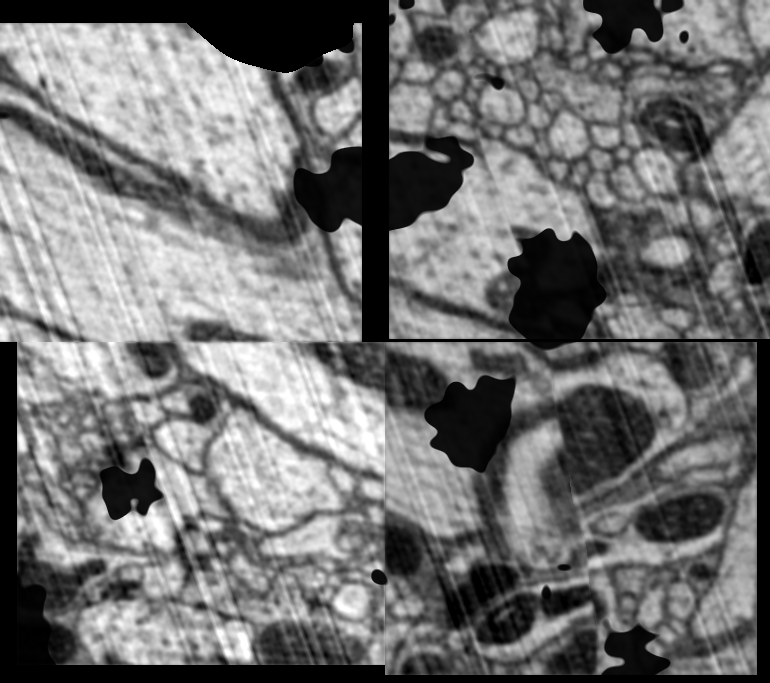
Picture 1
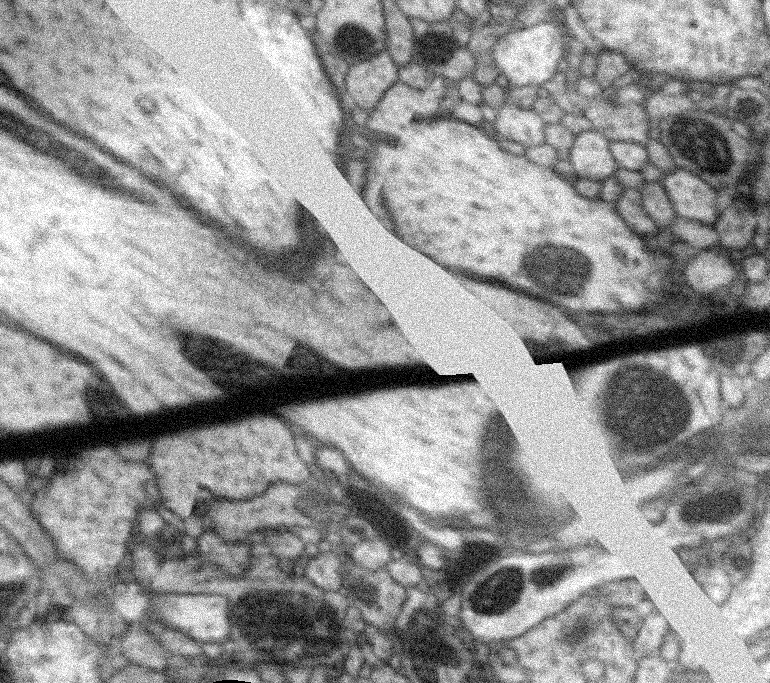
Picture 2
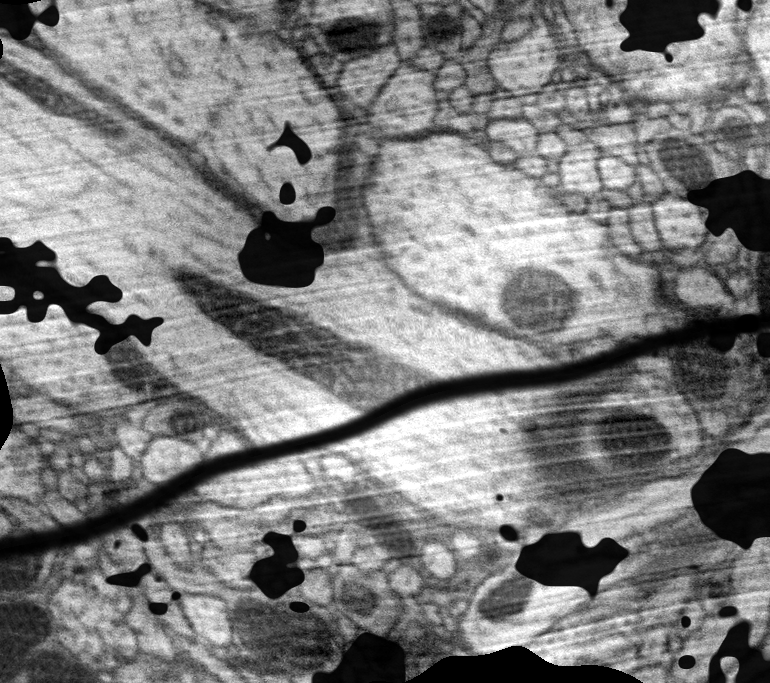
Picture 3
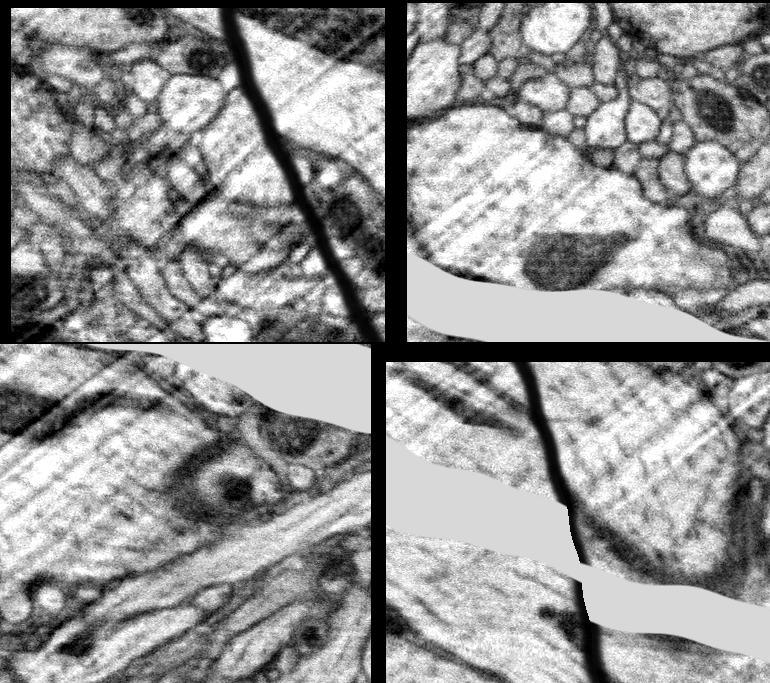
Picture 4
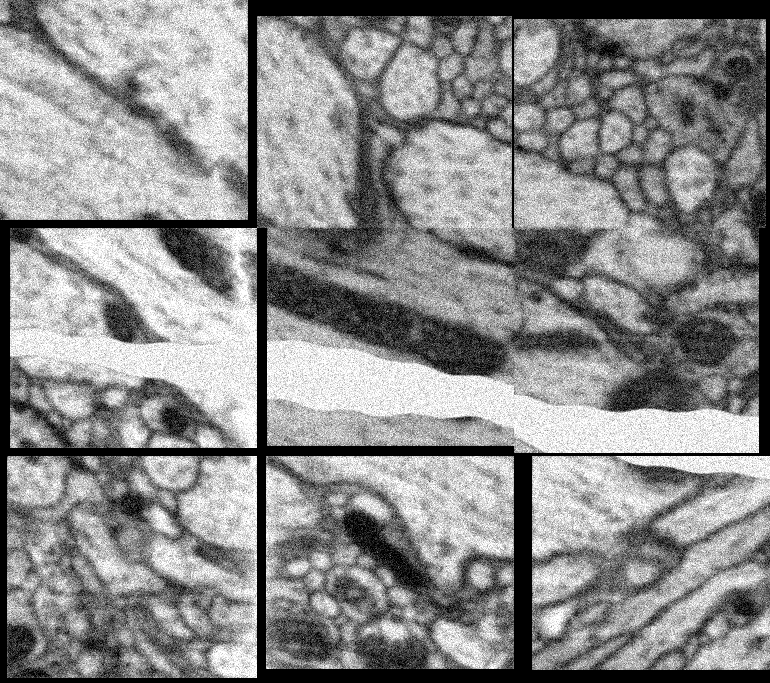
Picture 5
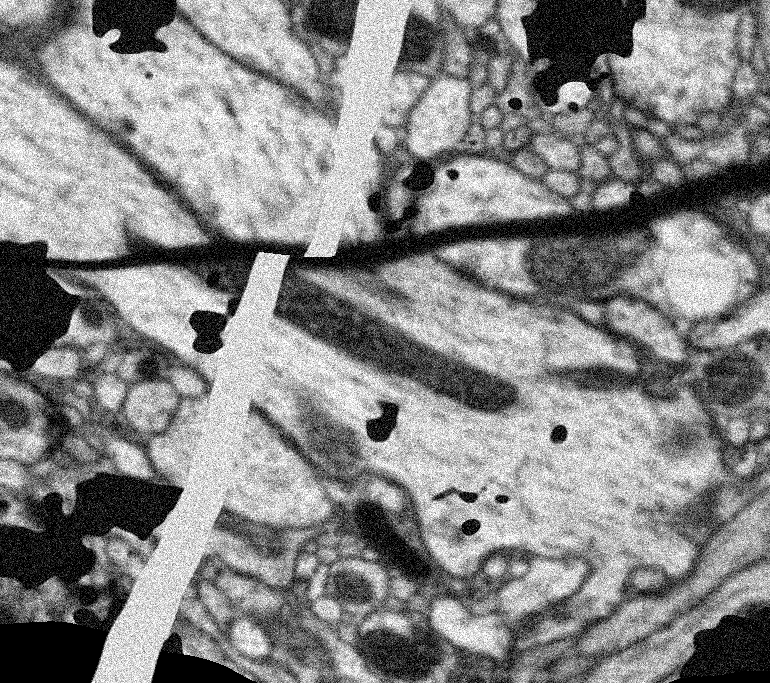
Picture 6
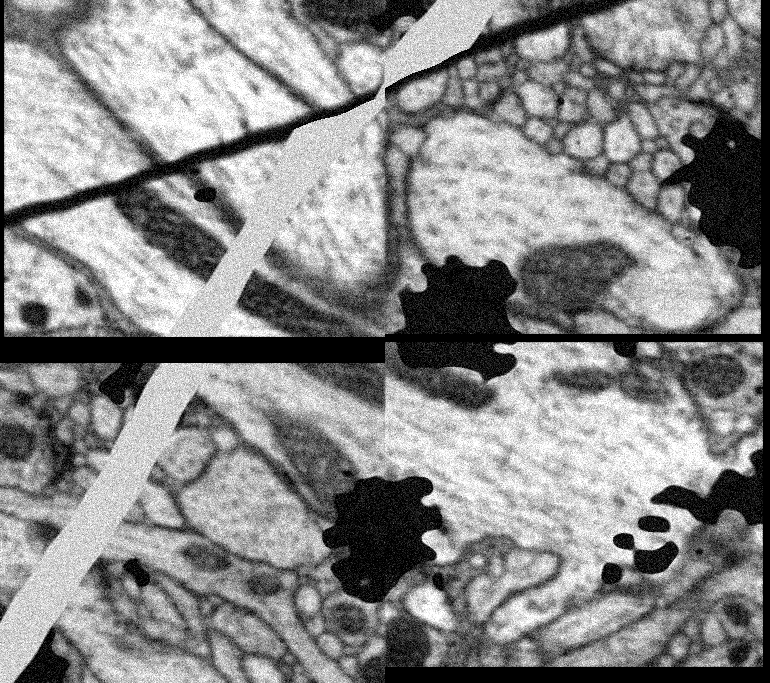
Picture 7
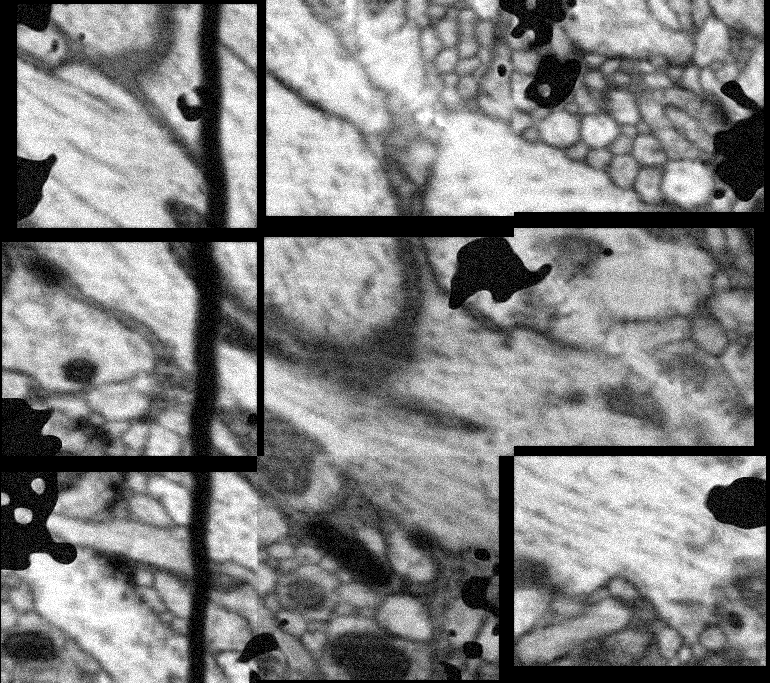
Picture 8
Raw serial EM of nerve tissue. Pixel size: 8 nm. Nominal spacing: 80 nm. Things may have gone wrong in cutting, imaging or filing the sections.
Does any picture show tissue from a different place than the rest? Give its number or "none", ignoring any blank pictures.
none

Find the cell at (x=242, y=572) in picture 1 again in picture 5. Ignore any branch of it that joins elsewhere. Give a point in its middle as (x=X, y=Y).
(x=237, y=617)

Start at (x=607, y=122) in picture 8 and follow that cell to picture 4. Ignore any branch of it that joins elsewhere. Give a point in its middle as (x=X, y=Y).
(x=643, y=125)

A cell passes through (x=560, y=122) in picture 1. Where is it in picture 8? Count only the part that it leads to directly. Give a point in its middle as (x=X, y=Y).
(x=560, y=129)

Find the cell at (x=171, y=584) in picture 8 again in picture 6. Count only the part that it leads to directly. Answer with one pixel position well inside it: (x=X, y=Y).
(x=120, y=552)

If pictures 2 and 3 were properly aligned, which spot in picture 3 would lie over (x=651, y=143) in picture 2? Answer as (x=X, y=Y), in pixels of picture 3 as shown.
(x=635, y=163)

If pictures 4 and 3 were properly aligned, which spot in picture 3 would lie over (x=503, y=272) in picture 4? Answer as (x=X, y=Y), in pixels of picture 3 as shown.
(x=490, y=306)

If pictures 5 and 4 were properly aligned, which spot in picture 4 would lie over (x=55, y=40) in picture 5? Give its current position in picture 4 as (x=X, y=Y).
(x=482, y=371)

